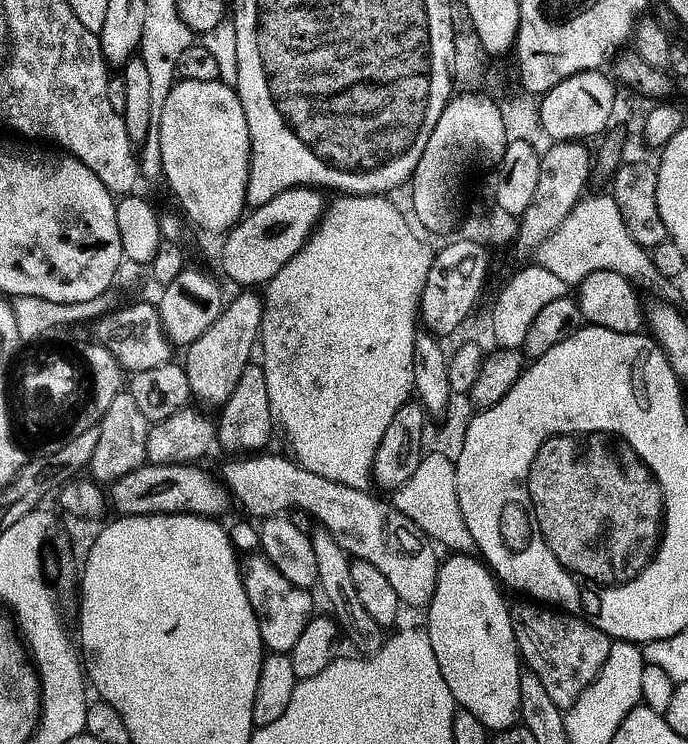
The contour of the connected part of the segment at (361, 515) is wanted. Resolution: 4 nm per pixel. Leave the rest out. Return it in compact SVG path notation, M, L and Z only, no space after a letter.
M252 454L247 458L232 458L230 459L232 461L224 468L223 483L233 501L239 507L241 504L249 512L249 517L273 517L293 509L305 511L306 514L313 517L317 525L322 526L323 531L330 533L337 540L349 557L362 562L370 562L370 566L382 570L382 575L390 582L390 586L394 586L394 590L398 590L401 605L408 607L409 604L412 608L422 608L422 610L431 605L439 584L442 563L442 556L436 553L438 545L431 536L427 536L413 520L406 518L406 514L402 514L389 501L387 504L386 501L371 496L371 491L342 486L335 478L319 476L306 470L295 459L287 460L284 456L268 455Z

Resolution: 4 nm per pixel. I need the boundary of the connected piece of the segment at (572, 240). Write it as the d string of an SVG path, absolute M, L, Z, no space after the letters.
M591 196L580 200L566 222L539 247L536 264L555 274L569 288L579 287L590 274L600 271L622 274L644 292L661 285L651 253L634 242L615 197Z

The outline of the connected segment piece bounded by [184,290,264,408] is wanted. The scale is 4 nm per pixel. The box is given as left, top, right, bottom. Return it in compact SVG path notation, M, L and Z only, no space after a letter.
M252 290L240 293L242 295L227 303L217 322L209 328L204 336L200 337L187 349L188 354L184 367L190 380L193 397L201 405L211 408L222 408L229 402L237 389L242 374L252 363L254 350L256 351L261 324L264 321L263 297Z

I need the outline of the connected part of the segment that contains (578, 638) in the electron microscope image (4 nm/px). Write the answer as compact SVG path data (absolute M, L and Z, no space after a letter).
M529 605L511 611L521 659L540 678L552 702L560 711L567 712L599 676L613 640L579 615Z

